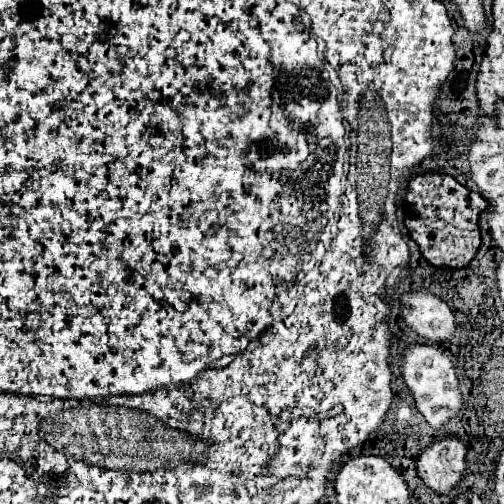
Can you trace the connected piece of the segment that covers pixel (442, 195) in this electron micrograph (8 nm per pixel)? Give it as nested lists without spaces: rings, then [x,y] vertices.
[[[424,174],[410,178],[408,194],[404,196],[410,214],[406,226],[412,240],[420,246],[422,256],[438,268],[464,268],[478,254],[482,236],[480,236],[480,214],[488,210],[488,202],[474,190],[462,186],[446,174]]]

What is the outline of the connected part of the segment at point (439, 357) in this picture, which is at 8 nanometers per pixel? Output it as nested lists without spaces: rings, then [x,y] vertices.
[[[428,344],[406,348],[404,362],[402,362],[402,376],[406,386],[416,398],[416,408],[422,412],[422,416],[432,428],[440,430],[446,422],[456,418],[458,412],[464,408],[464,398],[462,392],[458,390],[460,382],[456,378],[456,370],[452,362],[438,348]]]

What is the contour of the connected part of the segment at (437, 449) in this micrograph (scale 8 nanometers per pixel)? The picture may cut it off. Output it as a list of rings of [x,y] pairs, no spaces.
[[[442,438],[418,456],[416,468],[426,486],[442,496],[454,490],[466,474],[466,446],[456,438]]]

